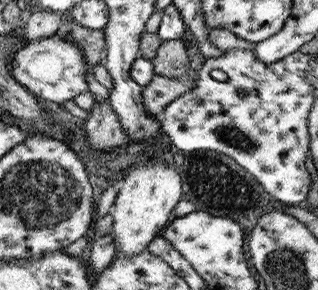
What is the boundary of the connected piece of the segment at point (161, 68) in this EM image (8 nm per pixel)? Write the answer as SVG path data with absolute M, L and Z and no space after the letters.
M181 39L163 40L151 61L154 64L154 72L167 78L184 78L190 74L187 49Z

